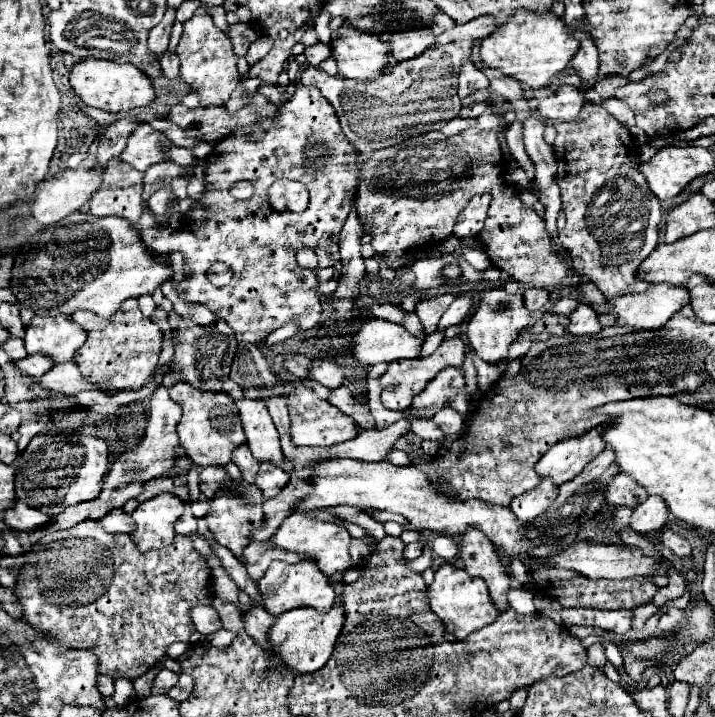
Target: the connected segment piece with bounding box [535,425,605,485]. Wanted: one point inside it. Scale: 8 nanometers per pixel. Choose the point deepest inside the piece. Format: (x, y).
(563, 461)

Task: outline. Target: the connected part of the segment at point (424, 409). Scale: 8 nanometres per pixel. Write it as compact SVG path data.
M445 367L445 371L437 373L437 379L431 379L415 399L413 409L419 411L421 417L433 417L461 387L465 385L463 371L459 367Z

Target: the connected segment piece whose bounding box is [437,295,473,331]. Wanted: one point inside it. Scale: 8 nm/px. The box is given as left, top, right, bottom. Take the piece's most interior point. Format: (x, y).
(460, 308)

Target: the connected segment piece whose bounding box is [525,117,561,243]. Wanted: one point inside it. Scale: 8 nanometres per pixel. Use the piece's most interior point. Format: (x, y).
(541, 154)

